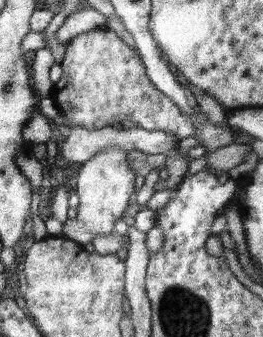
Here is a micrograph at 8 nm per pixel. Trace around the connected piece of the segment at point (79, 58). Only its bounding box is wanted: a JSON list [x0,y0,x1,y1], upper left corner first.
[51,29,197,140]

